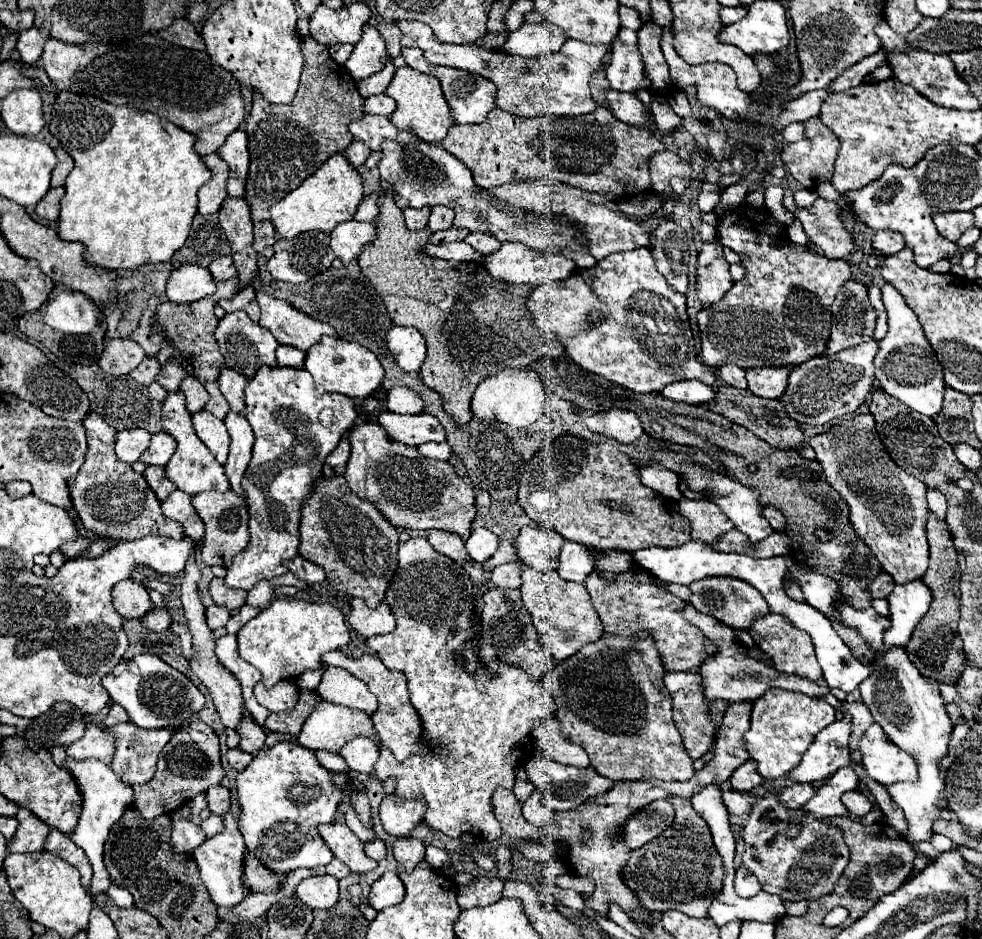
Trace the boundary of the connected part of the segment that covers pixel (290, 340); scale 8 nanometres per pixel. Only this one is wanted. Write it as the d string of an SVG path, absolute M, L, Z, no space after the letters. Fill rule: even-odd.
M256 278L252 286L256 288L256 300L262 308L262 316L260 316L258 324L268 328L280 344L294 346L298 350L308 352L324 334L338 338L336 330L330 324L304 316L296 308L288 306L288 302L284 302L284 300L266 296L260 286L260 278Z

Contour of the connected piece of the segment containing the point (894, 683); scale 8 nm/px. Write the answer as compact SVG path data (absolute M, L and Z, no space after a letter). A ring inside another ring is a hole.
M844 604L842 610L838 610L836 618L848 628L856 628L878 656L874 674L860 684L862 702L868 706L876 724L882 726L888 738L916 760L918 768L916 782L896 782L884 786L884 790L904 810L908 820L908 836L912 840L928 840L932 836L932 824L940 818L940 810L948 806L944 794L946 774L940 772L940 762L948 756L948 742L954 724L948 718L946 700L934 684L926 682L920 676L920 672L908 660L904 648L890 648L888 652L882 652L882 632L888 626L888 618L882 618L872 606L866 610L854 610ZM882 666L885 666L883 668L886 672L880 672Z

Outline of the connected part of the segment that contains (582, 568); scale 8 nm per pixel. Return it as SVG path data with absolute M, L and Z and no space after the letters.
M566 542L562 546L560 560L558 560L560 577L568 581L583 583L592 572L592 564L594 564L594 556L590 556L588 552L590 552L590 546Z

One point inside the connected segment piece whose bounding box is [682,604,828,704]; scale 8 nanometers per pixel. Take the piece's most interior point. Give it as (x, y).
(732, 676)

